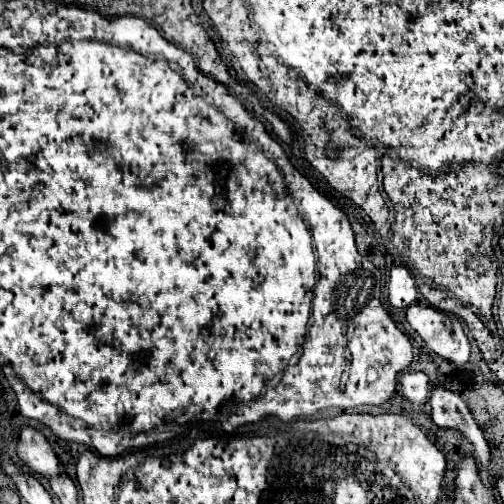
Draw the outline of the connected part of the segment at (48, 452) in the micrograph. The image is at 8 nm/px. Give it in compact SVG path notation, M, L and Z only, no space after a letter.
M22 427L20 437L18 437L18 457L22 463L42 479L58 479L60 477L60 465L58 457L54 455L50 443L46 437L32 429L32 427Z

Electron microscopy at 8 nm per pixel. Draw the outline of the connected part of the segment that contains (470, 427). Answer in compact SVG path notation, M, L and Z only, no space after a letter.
M434 387L430 395L430 405L432 405L432 421L438 427L444 429L454 429L458 431L474 449L474 457L482 467L490 465L490 447L480 431L480 427L474 423L472 413L468 405L460 399L460 395Z

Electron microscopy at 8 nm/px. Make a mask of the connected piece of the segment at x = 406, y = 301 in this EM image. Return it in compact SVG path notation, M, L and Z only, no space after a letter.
M396 267L390 271L390 283L388 283L388 299L392 307L406 309L416 301L418 289L414 285L412 275L406 271L406 267Z

